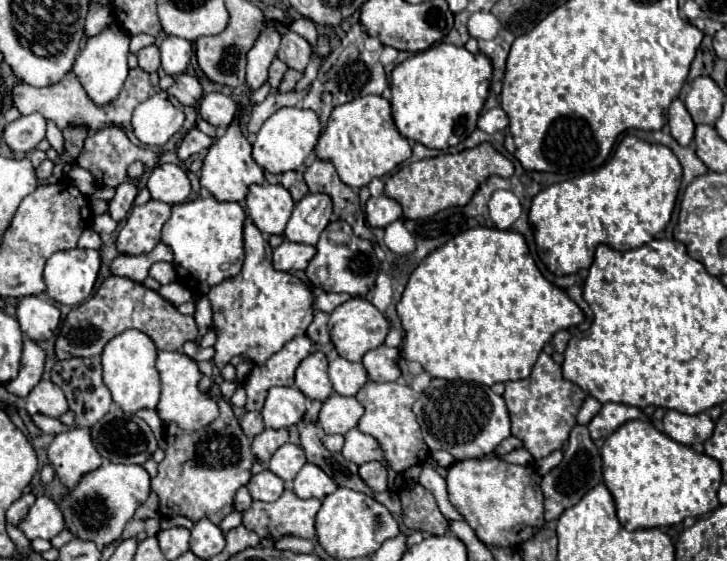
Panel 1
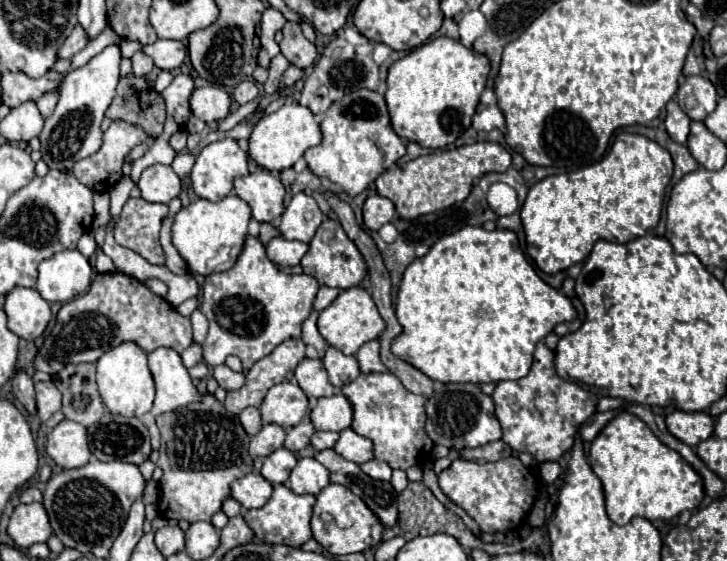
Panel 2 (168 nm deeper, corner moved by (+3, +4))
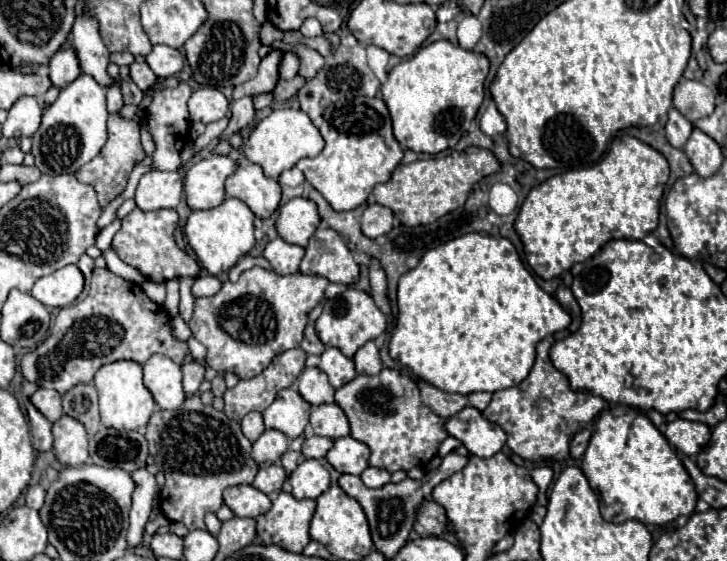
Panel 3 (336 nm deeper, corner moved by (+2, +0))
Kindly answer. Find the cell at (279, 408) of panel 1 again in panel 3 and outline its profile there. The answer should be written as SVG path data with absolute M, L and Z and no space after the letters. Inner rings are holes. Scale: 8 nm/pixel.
M285 388L277 394L275 402L263 412L265 428L283 432L287 438L299 438L309 422L311 406L293 388Z

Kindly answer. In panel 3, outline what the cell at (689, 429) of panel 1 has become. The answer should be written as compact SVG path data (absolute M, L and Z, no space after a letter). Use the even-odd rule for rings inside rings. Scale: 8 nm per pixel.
M681 418L669 422L665 430L665 438L669 440L669 444L675 446L685 456L695 456L709 442L709 436L711 436L709 426Z

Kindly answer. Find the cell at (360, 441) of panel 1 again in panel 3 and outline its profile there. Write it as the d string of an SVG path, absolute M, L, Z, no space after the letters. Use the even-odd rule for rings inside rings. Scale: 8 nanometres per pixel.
M345 436L335 440L325 458L339 474L361 474L367 468L369 448L363 442Z

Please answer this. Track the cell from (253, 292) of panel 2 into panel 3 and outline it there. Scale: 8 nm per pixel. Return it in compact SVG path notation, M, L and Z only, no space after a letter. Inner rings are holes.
M255 266L251 270L245 270L237 282L225 282L219 294L211 298L197 298L189 328L193 332L193 338L197 338L207 348L207 366L217 370L219 374L233 372L239 380L259 376L269 366L273 356L301 344L303 330L307 326L307 314L325 298L327 284L329 280L325 280L323 276L305 276L301 272L279 276Z

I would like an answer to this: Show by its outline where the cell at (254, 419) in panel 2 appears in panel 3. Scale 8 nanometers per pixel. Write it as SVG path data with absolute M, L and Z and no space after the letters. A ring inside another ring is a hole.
M249 412L249 414L241 420L241 430L243 430L243 434L245 434L251 442L255 442L255 440L263 434L263 430L265 430L265 426L263 426L263 416L261 416L259 412Z

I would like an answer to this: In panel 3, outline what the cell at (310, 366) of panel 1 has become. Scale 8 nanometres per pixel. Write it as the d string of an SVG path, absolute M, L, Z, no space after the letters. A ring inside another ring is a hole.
M305 368L297 378L297 390L311 406L329 404L333 402L333 394L335 394L325 372L321 372L319 368Z

